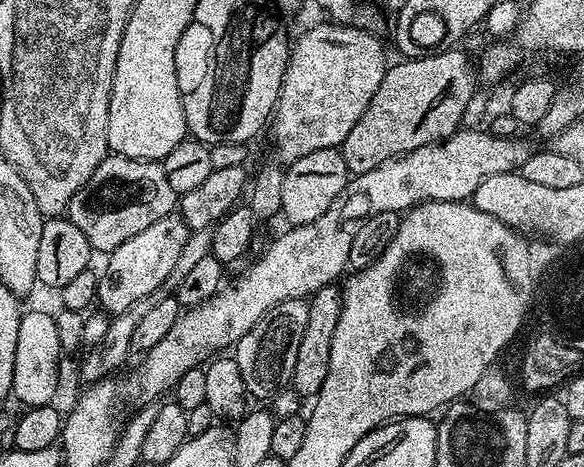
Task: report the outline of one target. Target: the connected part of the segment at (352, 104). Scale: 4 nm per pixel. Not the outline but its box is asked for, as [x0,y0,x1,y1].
[271,21,387,165]

